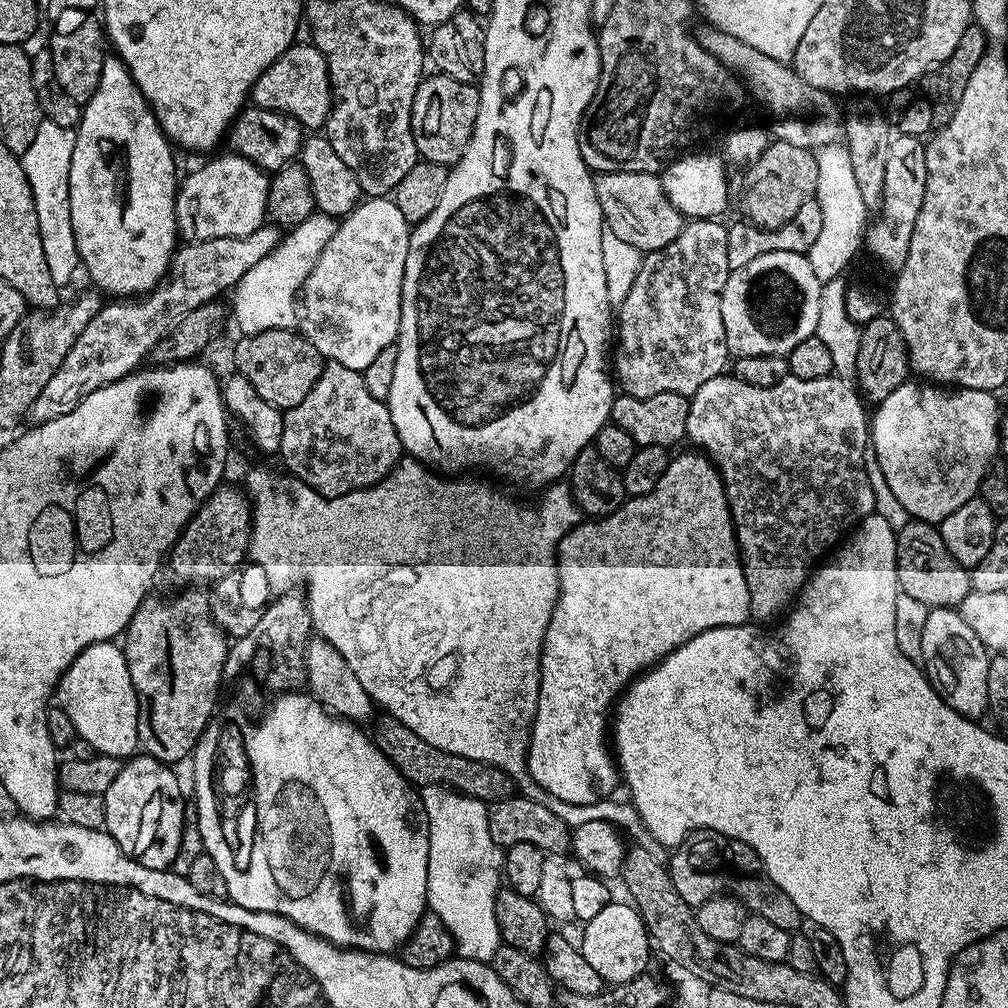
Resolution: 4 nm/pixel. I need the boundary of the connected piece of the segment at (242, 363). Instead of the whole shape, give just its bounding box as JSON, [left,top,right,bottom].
[232,328,326,410]

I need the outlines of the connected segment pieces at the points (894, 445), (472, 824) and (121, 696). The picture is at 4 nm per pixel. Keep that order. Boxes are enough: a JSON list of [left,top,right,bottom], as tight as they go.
[[870,382,1002,522],[418,785,502,961],[54,640,140,758]]

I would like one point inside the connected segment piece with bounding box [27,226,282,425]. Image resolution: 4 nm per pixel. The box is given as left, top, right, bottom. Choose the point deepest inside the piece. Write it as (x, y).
(116, 341)

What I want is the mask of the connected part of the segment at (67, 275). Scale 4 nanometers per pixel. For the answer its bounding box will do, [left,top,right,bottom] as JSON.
[22,119,81,286]

